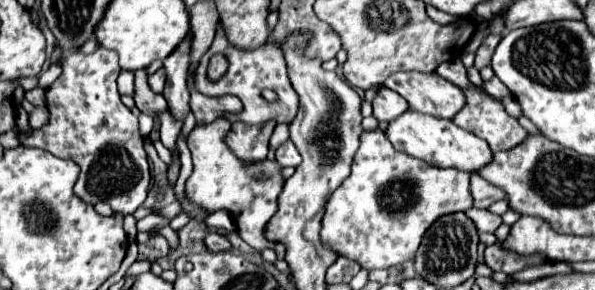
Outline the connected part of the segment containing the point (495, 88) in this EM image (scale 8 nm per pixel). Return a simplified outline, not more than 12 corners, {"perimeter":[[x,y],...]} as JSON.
{"perimeter":[[498,76],[482,84],[488,94],[504,98],[510,90]]}

